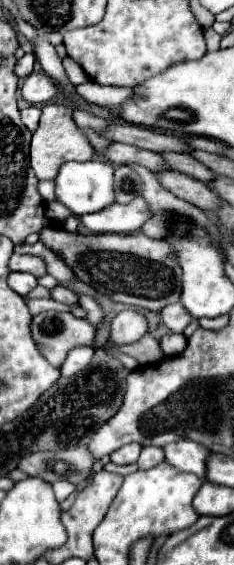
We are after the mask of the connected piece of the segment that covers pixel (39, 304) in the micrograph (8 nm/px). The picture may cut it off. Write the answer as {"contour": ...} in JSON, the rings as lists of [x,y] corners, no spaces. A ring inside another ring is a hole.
{"contour":[[[26,299],[26,305],[32,315],[38,315],[42,311],[70,311],[68,305],[62,305],[54,299]]]}

